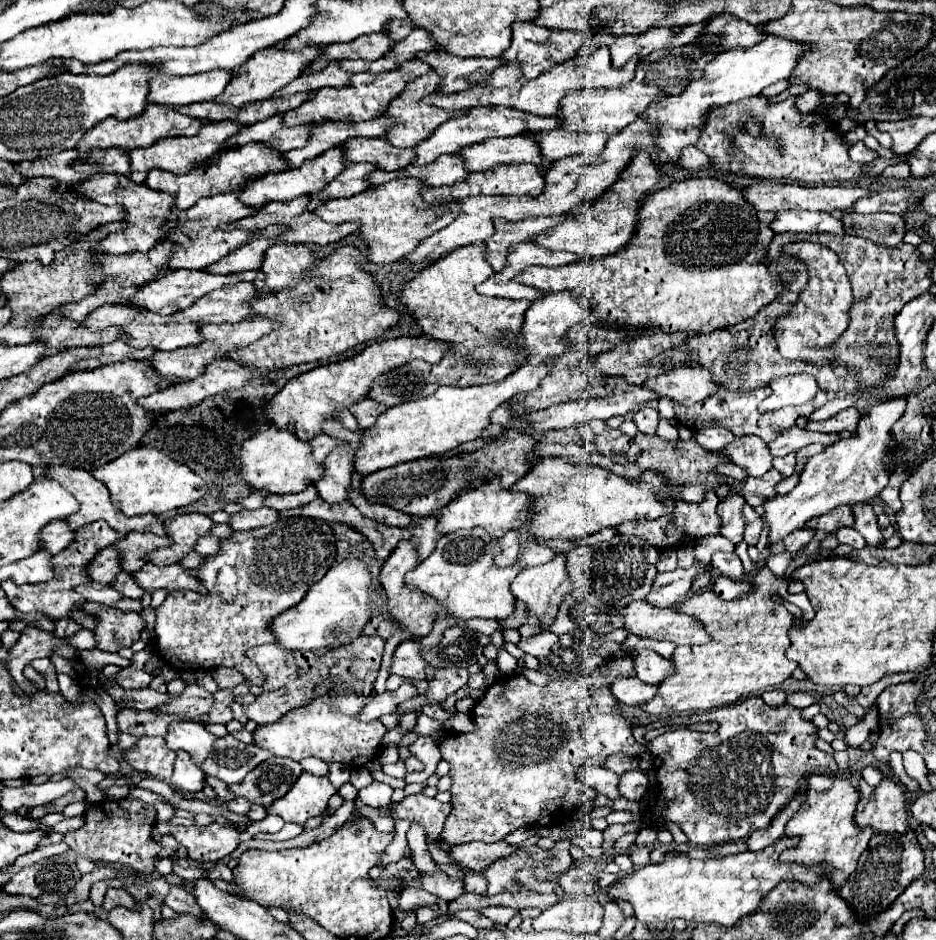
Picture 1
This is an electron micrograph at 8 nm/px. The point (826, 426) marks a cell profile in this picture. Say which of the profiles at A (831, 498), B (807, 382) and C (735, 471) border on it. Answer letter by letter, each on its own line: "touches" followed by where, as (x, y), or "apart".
A: touches (858, 420)
B: apart
C: apart

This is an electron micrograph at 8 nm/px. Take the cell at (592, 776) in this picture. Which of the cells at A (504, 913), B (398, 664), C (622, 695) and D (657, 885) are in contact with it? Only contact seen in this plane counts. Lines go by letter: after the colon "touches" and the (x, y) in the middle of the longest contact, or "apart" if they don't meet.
A: apart
B: apart
C: apart
D: apart

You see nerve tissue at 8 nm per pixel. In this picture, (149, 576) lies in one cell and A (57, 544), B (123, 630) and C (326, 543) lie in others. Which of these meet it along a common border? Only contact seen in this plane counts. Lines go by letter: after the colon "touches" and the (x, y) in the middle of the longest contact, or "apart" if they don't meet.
A: apart
B: apart
C: touches (192, 590)

